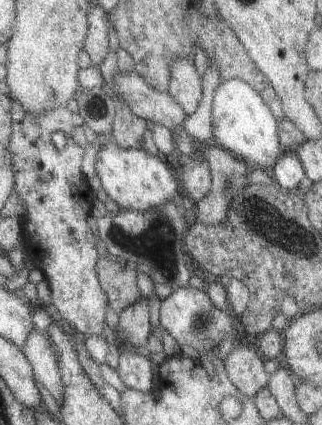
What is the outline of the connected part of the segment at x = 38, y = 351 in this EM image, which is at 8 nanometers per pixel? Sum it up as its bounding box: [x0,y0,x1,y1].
[21,329,63,403]

